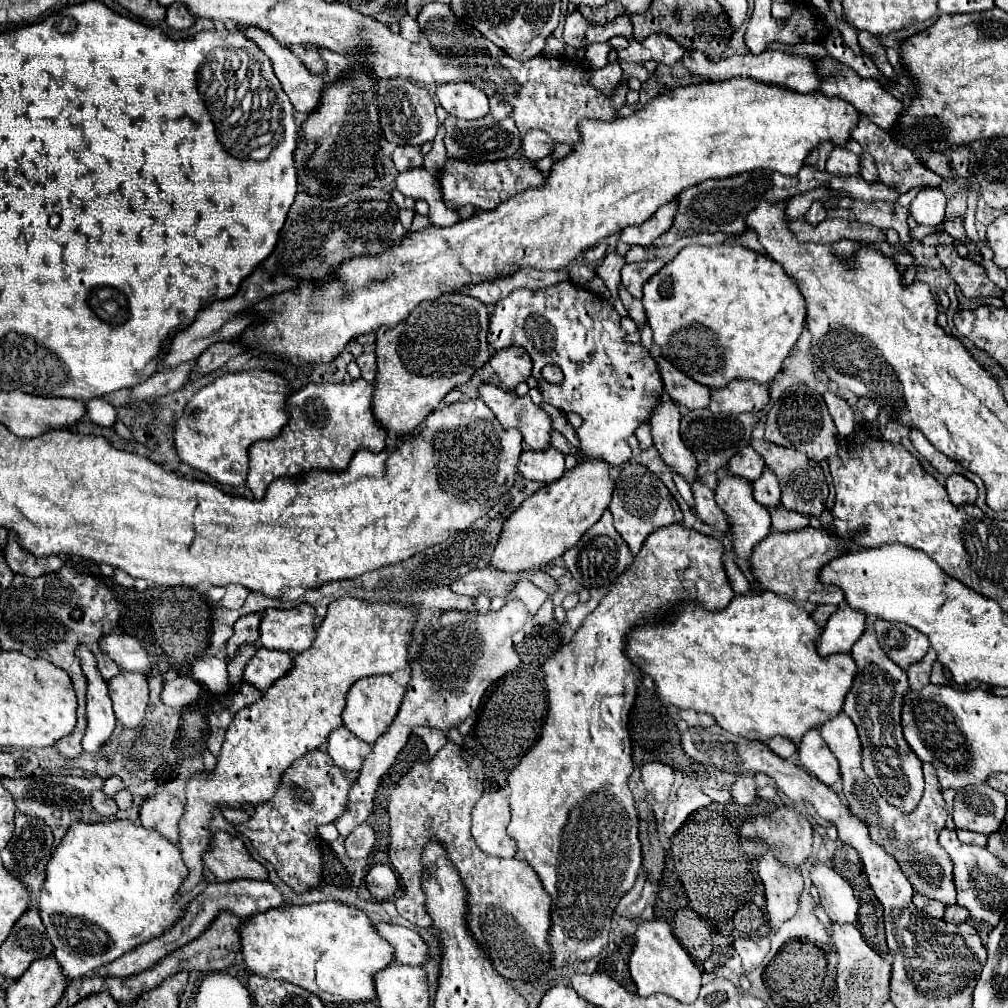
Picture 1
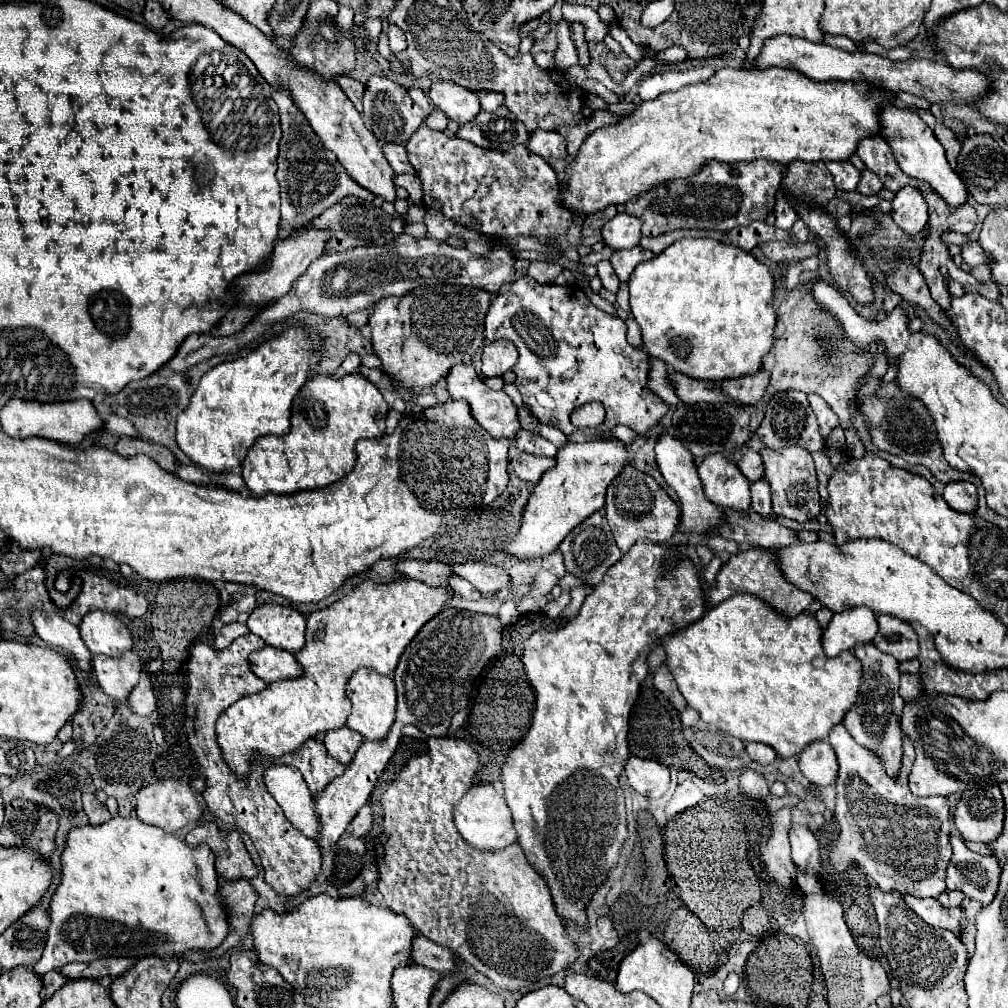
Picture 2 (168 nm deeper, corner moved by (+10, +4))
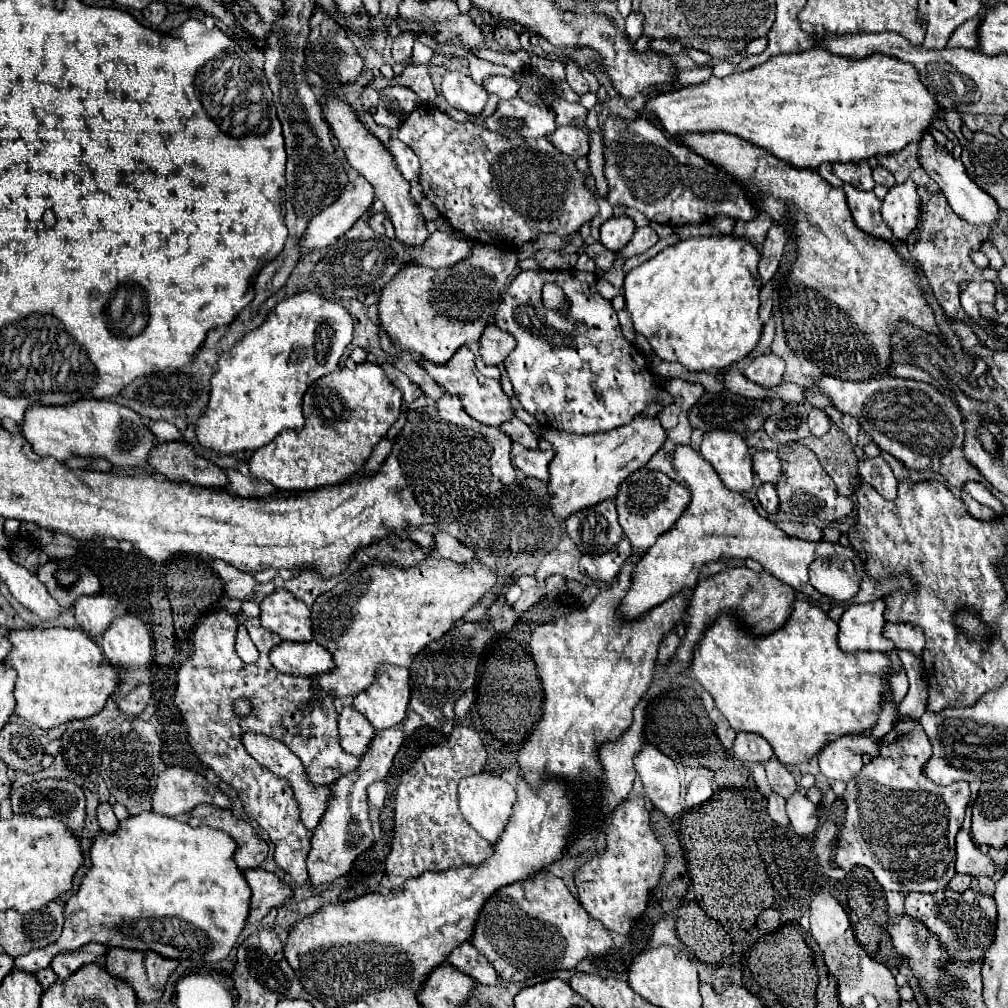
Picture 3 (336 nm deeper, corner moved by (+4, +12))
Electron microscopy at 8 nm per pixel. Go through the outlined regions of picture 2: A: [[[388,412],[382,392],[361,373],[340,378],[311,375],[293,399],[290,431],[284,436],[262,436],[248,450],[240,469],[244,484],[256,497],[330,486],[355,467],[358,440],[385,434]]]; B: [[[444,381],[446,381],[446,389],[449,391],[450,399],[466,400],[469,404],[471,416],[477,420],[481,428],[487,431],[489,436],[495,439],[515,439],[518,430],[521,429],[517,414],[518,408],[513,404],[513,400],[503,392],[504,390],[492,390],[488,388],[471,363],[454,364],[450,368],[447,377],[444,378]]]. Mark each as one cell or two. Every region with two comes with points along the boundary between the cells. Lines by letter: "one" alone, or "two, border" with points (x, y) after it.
A: one
B: one

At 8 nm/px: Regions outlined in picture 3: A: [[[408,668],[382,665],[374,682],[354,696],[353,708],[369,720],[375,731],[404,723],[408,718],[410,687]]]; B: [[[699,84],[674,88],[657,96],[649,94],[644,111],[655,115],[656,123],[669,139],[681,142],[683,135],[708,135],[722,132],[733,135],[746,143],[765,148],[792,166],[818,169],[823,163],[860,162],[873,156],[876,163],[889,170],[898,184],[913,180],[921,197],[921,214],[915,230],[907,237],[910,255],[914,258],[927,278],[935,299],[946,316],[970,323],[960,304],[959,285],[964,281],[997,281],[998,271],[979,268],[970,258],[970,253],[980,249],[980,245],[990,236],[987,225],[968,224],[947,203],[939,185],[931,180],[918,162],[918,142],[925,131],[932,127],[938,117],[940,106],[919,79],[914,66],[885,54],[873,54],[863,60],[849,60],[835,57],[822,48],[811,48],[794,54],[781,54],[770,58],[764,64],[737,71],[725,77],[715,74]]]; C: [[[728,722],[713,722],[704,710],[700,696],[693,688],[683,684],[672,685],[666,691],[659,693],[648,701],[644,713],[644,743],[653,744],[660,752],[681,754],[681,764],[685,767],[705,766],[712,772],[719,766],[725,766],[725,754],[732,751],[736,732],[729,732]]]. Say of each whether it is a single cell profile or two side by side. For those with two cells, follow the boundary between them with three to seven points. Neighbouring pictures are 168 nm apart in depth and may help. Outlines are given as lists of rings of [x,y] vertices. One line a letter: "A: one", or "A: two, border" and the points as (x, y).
A: one
B: two, border (917, 143), (909, 142), (900, 150), (879, 153), (876, 157)
C: two, border (713, 723), (716, 737), (727, 749)

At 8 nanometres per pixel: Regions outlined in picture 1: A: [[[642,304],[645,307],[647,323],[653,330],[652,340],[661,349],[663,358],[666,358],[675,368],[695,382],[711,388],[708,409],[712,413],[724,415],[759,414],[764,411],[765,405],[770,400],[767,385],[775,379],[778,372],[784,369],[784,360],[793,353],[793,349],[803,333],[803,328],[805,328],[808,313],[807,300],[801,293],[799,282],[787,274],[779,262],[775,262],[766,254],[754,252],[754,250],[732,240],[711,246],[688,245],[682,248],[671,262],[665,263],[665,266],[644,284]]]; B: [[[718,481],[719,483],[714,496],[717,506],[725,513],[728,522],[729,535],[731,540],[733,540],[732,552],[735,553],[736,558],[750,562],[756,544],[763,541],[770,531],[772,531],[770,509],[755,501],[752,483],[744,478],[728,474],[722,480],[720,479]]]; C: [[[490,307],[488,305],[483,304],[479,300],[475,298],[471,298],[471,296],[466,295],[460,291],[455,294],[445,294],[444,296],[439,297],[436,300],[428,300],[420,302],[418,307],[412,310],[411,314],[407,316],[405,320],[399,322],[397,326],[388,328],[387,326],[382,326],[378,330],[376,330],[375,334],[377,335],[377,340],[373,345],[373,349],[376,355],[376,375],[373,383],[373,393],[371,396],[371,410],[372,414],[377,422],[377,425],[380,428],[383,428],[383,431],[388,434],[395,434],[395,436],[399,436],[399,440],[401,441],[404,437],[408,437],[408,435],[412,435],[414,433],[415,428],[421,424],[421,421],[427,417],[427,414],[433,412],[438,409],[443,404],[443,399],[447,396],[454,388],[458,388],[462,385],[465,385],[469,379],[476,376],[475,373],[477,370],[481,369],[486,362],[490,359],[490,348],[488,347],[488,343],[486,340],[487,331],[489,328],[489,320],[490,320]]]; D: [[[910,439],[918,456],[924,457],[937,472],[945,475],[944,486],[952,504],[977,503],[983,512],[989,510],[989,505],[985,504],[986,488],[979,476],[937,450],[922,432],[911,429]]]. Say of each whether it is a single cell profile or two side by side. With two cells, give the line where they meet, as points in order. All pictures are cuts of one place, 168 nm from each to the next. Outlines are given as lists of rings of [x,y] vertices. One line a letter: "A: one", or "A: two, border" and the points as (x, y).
A: two, border (766, 385), (758, 383), (753, 379), (735, 378), (721, 387), (712, 389)
B: one
C: one
D: two, border (946, 477), (954, 472), (966, 476), (976, 486), (977, 502)

